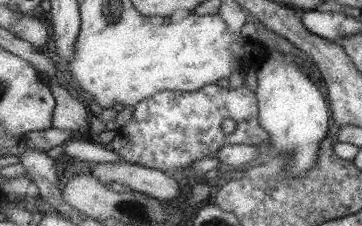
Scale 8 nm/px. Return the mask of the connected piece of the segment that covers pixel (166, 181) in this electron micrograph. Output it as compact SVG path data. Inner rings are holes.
M124 161L95 163L88 174L106 183L129 185L130 189L147 194L159 201L172 201L179 196L178 177L170 176L158 169L147 168Z

